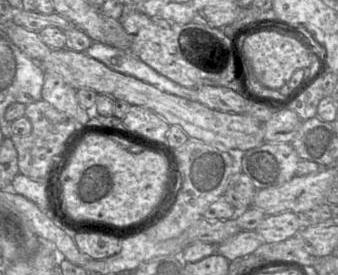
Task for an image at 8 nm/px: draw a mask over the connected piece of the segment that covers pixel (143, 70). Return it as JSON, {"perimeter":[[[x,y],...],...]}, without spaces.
{"perimeter":[[[93,42],[85,53],[113,71],[137,78],[163,92],[196,101],[195,89],[183,87],[159,74],[131,51],[123,51],[103,43]]]}

